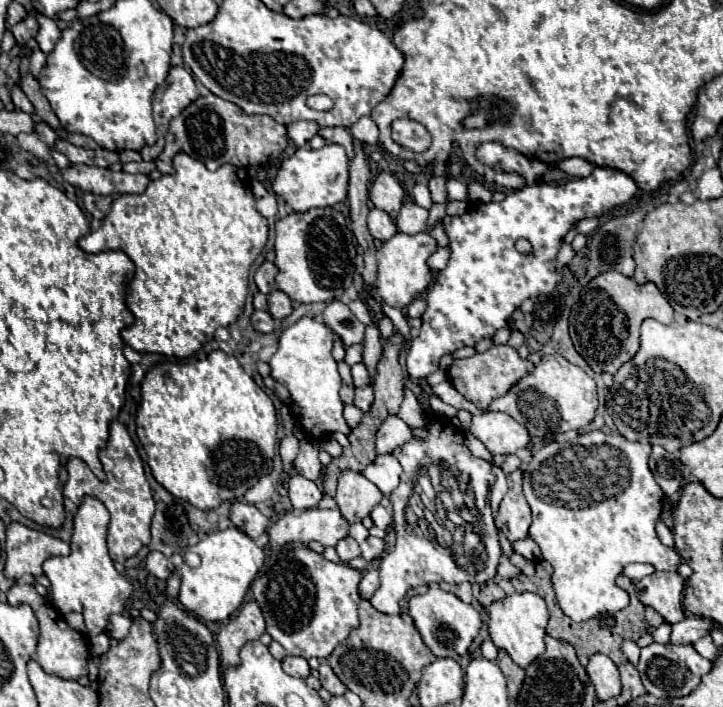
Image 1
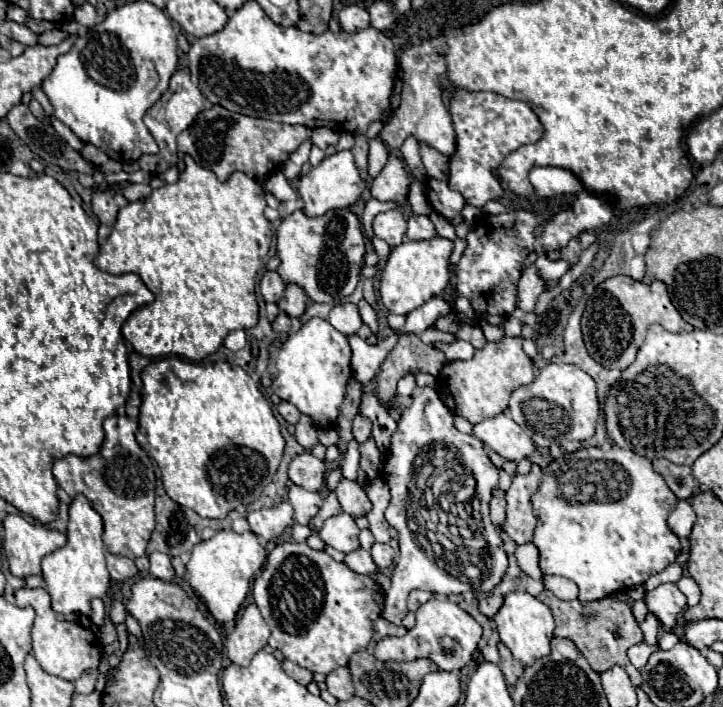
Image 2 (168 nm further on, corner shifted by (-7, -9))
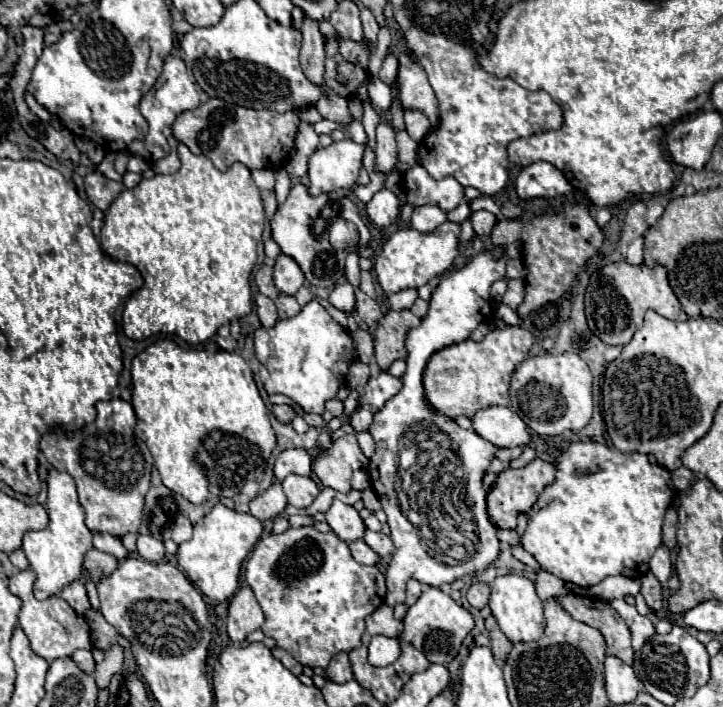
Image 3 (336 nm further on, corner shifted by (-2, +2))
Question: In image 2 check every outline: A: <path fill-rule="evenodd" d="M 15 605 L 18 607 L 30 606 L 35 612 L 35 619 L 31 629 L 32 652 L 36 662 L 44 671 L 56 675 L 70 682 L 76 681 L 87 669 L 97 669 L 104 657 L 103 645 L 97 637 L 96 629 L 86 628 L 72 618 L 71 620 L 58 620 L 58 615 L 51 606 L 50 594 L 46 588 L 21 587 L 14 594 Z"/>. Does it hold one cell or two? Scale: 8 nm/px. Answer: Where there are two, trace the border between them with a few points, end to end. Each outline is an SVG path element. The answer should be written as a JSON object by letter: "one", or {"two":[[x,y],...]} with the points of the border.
{"A":"one"}

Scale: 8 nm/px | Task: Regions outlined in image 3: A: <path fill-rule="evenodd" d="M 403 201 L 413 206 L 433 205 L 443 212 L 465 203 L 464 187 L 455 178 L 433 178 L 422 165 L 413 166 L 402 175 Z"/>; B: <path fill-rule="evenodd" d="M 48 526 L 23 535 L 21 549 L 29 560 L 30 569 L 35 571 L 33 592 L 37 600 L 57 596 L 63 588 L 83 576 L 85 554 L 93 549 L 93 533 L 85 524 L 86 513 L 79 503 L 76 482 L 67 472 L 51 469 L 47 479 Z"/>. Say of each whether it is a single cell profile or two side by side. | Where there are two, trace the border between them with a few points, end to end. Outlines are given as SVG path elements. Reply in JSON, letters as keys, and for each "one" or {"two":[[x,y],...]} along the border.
{"A":"one","B":"one"}

